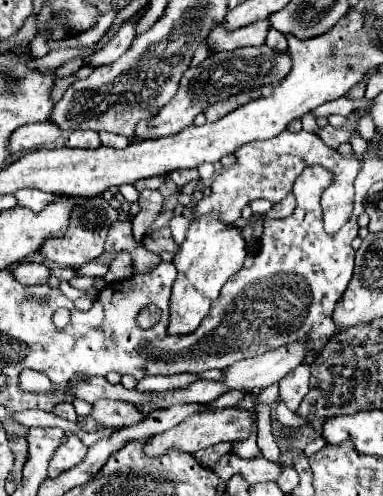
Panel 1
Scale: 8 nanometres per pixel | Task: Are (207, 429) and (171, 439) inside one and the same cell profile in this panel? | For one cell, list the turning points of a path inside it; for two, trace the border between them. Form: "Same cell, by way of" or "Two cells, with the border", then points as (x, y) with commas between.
Same cell, by way of (190, 437)

